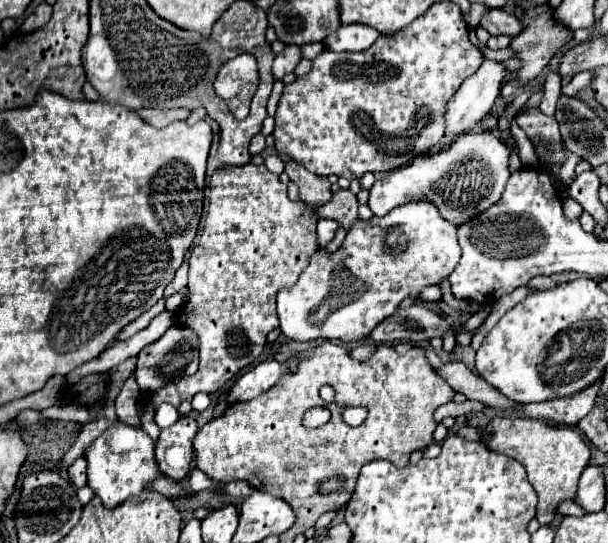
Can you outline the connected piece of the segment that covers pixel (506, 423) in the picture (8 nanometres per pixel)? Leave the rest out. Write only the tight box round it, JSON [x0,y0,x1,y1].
[482,416,590,524]

